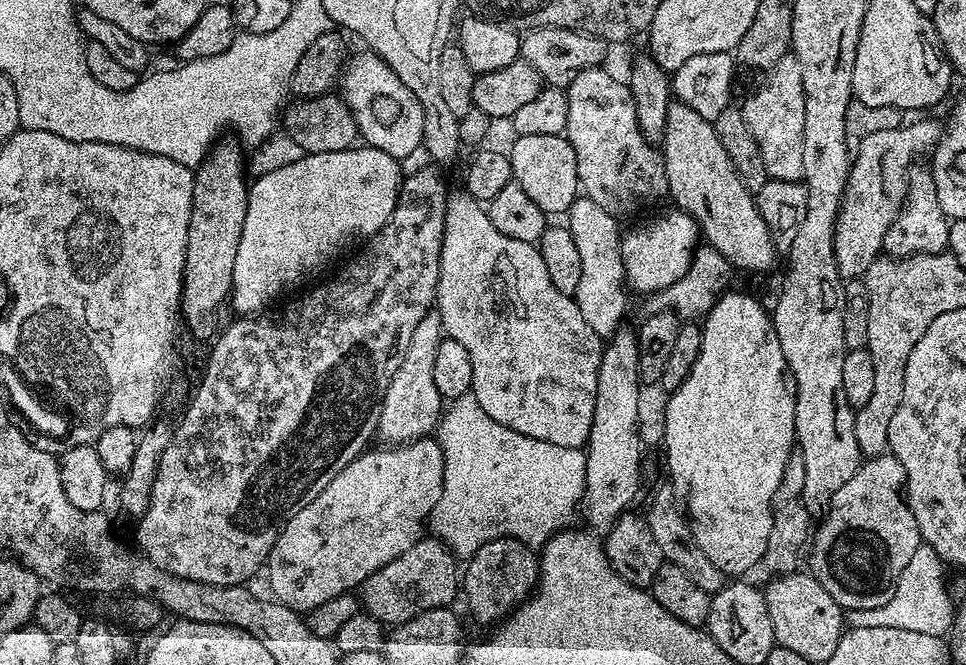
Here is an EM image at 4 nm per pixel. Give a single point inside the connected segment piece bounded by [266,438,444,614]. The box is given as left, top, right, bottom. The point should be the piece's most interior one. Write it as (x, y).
(377, 506)

